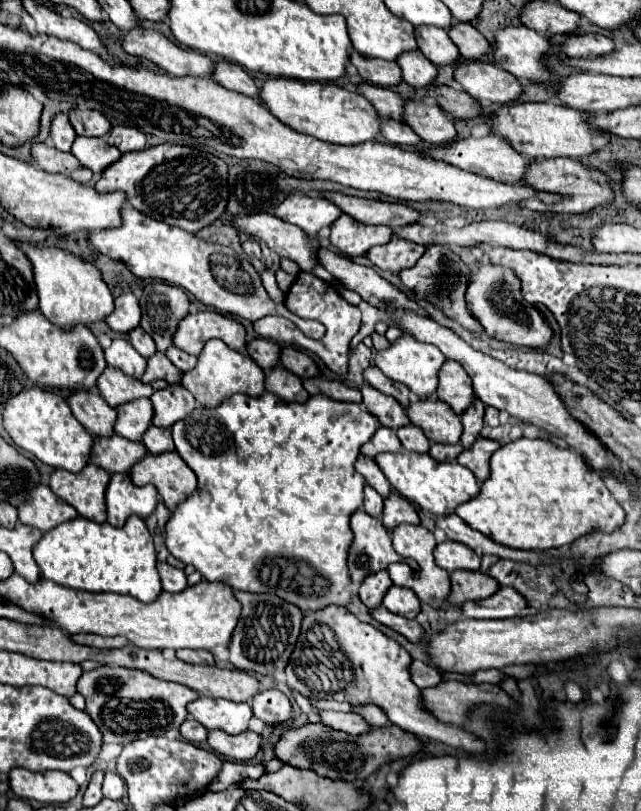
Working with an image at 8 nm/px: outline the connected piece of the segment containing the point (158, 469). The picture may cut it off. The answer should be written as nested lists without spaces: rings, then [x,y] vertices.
[[[175,450],[143,456],[131,468],[129,476],[135,486],[153,484],[169,510],[175,510],[197,488],[197,476]]]

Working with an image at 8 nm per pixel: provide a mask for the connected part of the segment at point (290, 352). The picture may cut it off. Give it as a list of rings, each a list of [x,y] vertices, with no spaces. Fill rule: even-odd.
[[[291,346],[281,350],[281,364],[283,364],[289,372],[297,374],[299,378],[313,378],[313,376],[319,374],[317,364],[315,364],[305,352],[301,352],[301,350],[297,350],[297,348],[291,348]]]

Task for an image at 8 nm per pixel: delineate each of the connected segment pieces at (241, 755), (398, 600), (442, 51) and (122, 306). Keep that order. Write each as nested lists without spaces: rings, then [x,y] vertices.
[[[211,730],[207,736],[207,744],[221,756],[229,758],[229,760],[251,760],[257,756],[259,748],[261,748],[261,736],[255,732],[241,732],[241,734],[227,734],[223,730]]]
[[[395,584],[383,596],[383,606],[389,612],[399,614],[403,618],[415,618],[419,614],[419,610],[421,610],[419,600],[417,600],[417,596],[411,590],[401,588],[401,586],[395,586]]]
[[[425,26],[425,28],[415,28],[415,36],[417,36],[417,46],[423,52],[425,58],[429,58],[433,64],[437,66],[447,66],[447,64],[455,64],[459,58],[459,50],[457,46],[451,42],[449,34],[443,28],[433,28],[433,26]]]
[[[129,292],[129,294],[121,294],[119,298],[115,298],[115,310],[111,312],[111,316],[105,318],[107,326],[115,332],[127,334],[129,330],[137,328],[141,322],[141,310],[139,310],[139,300]]]

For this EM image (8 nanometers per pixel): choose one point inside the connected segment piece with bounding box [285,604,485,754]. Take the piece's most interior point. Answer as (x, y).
(345, 659)

